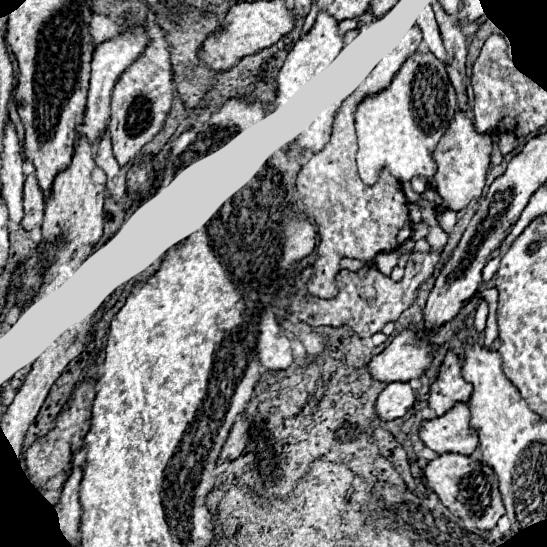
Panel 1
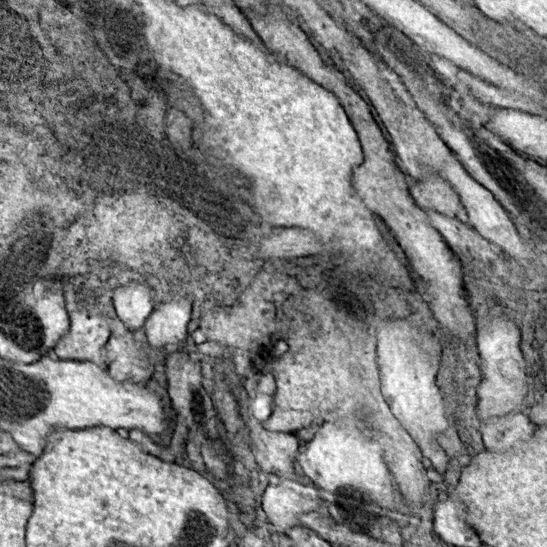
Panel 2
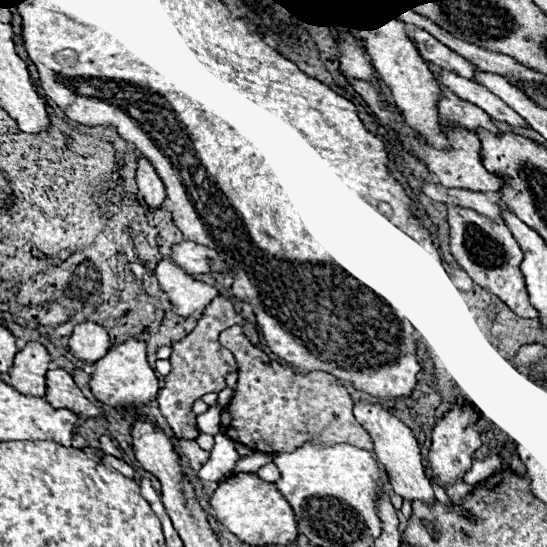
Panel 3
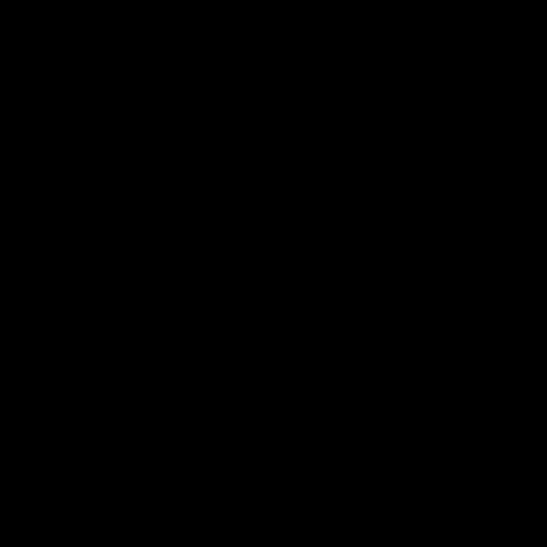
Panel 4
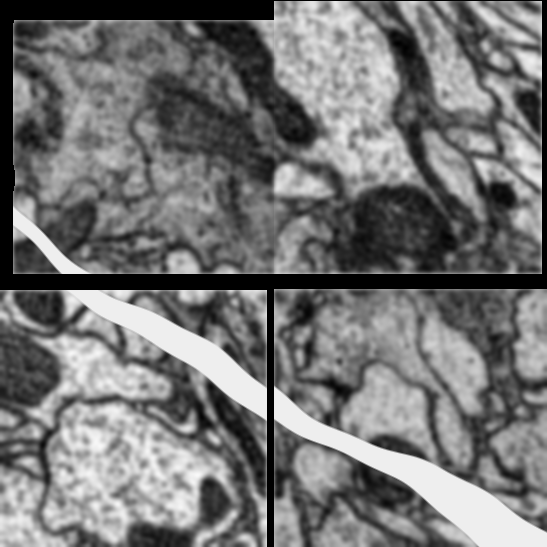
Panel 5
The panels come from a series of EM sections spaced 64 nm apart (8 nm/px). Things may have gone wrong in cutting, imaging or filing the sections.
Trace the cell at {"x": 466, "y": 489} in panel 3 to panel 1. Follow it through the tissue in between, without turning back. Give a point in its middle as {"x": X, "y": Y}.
{"x": 302, "y": 3}

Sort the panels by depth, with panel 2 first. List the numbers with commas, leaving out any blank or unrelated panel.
2, 5, 1, 3

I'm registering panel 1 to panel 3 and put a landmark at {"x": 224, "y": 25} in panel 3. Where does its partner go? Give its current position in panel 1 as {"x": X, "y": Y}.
{"x": 98, "y": 462}

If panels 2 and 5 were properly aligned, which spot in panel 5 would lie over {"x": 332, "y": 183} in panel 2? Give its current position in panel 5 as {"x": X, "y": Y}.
{"x": 371, "y": 112}

